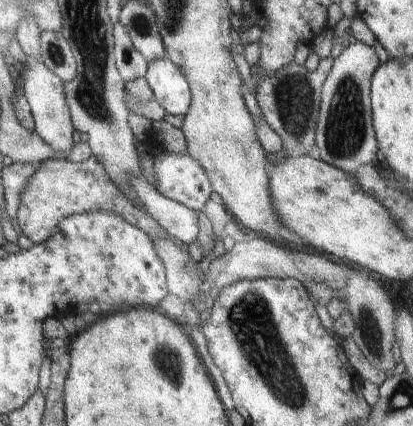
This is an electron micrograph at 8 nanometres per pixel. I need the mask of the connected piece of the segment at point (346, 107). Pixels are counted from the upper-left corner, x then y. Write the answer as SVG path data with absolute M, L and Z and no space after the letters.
M347 40L324 82L317 127L319 159L349 174L355 175L363 165L377 163L379 141L373 124L371 85L381 64L381 59L372 46Z

